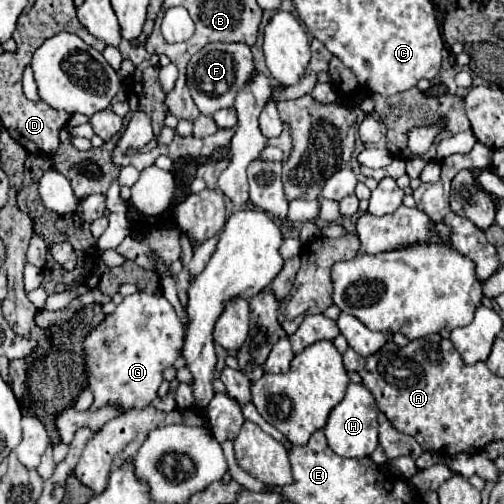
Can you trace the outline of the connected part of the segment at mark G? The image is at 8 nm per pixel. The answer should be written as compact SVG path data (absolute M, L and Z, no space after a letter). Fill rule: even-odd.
M136 292L116 306L114 314L94 328L84 340L88 386L94 394L92 408L118 404L120 408L146 408L162 384L162 370L172 366L184 344L184 326L172 304L162 294Z

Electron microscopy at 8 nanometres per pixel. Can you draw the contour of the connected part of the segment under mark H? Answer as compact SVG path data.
M350 382L344 400L332 410L324 428L328 446L342 458L364 458L370 456L378 446L378 406L374 396L362 386Z

